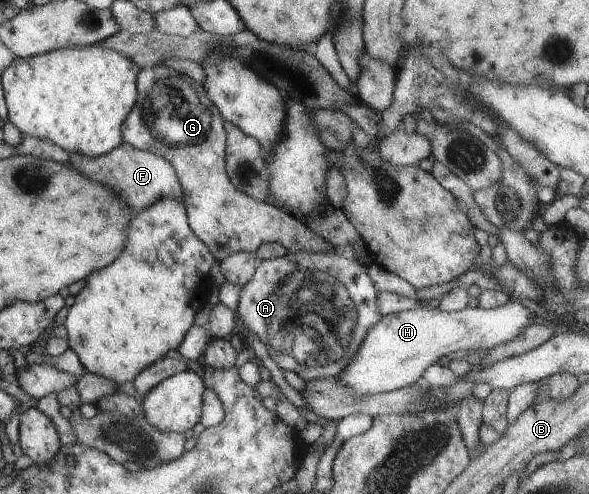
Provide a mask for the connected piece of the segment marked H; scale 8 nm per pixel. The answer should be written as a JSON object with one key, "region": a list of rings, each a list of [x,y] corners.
{"region":[[[509,300],[494,310],[463,308],[456,312],[441,311],[429,306],[411,308],[404,312],[388,314],[376,322],[366,334],[352,362],[336,376],[342,384],[360,394],[378,394],[400,390],[419,383],[424,370],[438,363],[442,356],[458,350],[483,351],[518,338],[534,323],[533,313],[524,304]]]}

